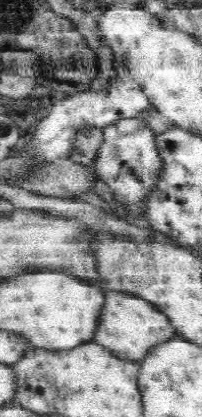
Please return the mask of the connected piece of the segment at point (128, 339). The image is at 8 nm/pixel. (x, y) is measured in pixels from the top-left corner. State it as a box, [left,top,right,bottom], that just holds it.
[94,290,179,362]

